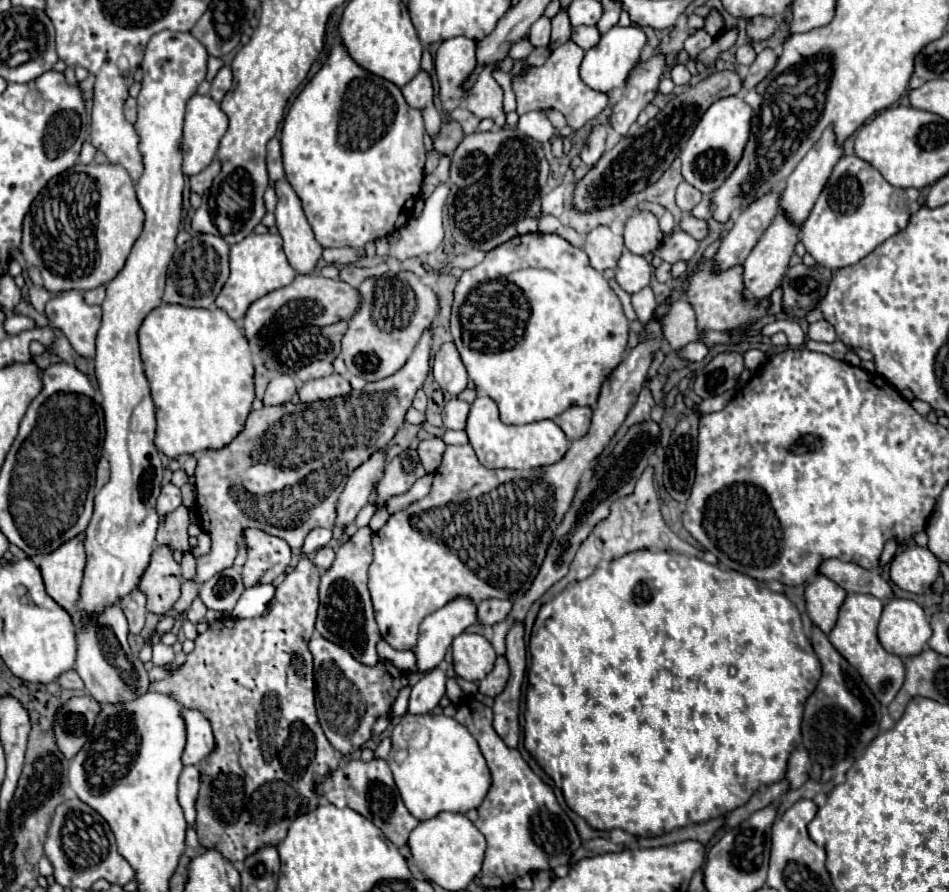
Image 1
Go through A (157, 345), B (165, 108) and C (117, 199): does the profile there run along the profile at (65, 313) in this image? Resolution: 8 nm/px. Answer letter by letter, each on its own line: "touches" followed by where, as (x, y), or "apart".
A: apart
B: touches (97, 330)
C: touches (69, 290)

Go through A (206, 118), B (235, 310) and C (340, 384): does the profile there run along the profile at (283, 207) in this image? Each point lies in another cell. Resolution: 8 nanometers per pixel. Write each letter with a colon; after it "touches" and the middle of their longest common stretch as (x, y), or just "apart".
A: apart
B: touches (286, 255)
C: apart

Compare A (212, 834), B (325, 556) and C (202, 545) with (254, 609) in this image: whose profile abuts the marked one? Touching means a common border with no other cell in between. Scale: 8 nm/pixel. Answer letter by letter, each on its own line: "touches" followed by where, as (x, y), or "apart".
A: touches (261, 614)
B: apart
C: apart

